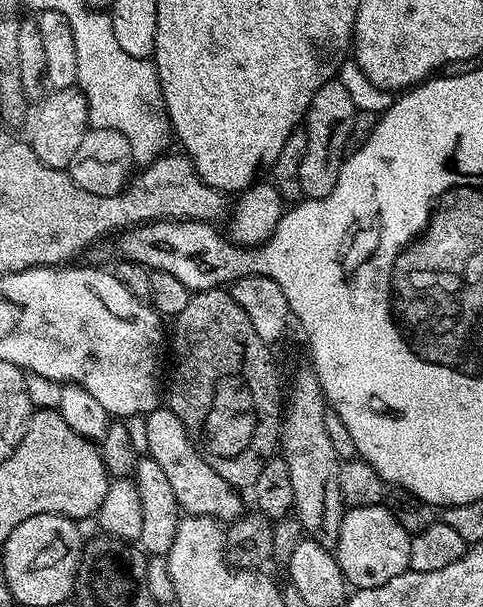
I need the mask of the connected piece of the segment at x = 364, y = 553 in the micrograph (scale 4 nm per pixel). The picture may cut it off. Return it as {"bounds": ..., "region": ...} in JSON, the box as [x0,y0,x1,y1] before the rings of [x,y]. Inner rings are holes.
{"bounds":[334,503,411,589],"region":[[[383,503],[349,507],[342,520],[342,530],[338,532],[334,555],[345,581],[353,589],[373,588],[409,571],[411,541],[410,533],[402,530],[402,525],[398,523],[398,518],[394,518],[392,509]]]}

